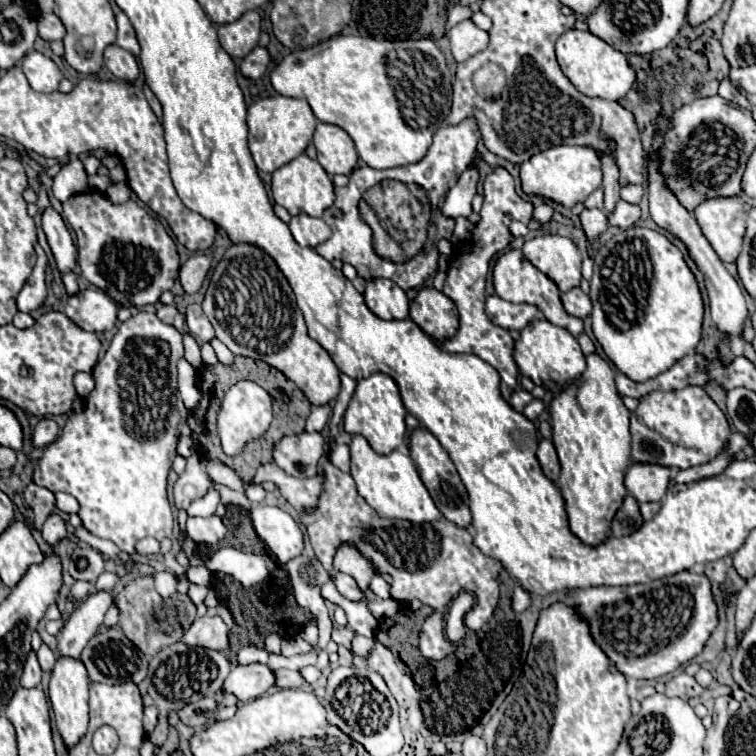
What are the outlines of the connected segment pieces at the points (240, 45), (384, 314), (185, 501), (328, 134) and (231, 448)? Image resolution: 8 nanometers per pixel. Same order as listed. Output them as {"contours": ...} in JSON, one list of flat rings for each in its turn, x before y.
{"contours":[[[249,10,239,20,217,28,219,42,231,58,247,56,257,46,259,32,261,32,261,16,255,10]],[[387,278,367,280,363,298,367,308,383,320,397,320,409,316,409,300,393,280]],[[193,452,187,458,187,468,173,486,175,506,179,510,185,510,193,500,205,496,205,492,209,490,211,480,209,480,209,476,205,472,205,466,207,466,207,458,197,454,197,452]],[[319,122,313,134,313,144,317,148,317,162,325,168,329,176,351,174,357,166,357,150,351,136,333,124]],[[249,380,233,384,223,398,223,412,219,414,219,420,217,420,219,436,223,440,221,444,223,452,227,456,239,456,251,440,263,436,269,430,271,420,273,420,271,396,259,384,253,384]]]}

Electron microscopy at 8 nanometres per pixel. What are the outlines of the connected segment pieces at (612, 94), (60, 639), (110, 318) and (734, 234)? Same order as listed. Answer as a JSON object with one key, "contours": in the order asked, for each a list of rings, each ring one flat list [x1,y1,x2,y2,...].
{"contours":[[[569,30,569,32,561,34,555,42,555,54,557,54,557,62,563,70,563,74,585,96,599,96,599,98,605,98,605,100,619,100,629,92,629,88,635,80,635,72,629,66,627,58,621,52,613,50,601,38,593,36,591,32]],[[99,592,89,596,69,618,61,634,57,636,57,656,77,658,85,644,93,638,97,628,103,624,103,616,111,606,113,596,109,592]],[[89,288,69,296,65,314,83,330,105,332,117,322,117,304,103,290]],[[713,198,695,208,703,236,723,262,737,262,745,236,747,212,739,198]]]}

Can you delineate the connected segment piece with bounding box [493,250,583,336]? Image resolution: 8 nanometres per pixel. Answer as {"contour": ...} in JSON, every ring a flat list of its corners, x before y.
{"contour":[[509,250,509,252,505,252,505,254,497,260,497,264,495,264,495,268,493,268,493,286,495,286,495,292,497,292,501,298,509,300,509,302,523,302,523,304,533,304,533,306,537,306,537,308,545,314,545,318,547,318,549,322,553,322,553,324,569,330,573,336,577,336,577,334,583,332,583,320,577,320,575,316,569,316,569,314,565,312,565,308,563,308,563,304,561,304,561,290,557,288,557,284,555,284,551,278,547,278,545,274,541,274,541,272,521,254,521,250]]}

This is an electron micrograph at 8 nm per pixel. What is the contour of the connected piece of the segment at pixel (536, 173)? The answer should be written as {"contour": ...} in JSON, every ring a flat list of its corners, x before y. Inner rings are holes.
{"contour":[[553,146,521,164,521,184,527,194,549,198,567,208,573,208,577,202,585,202,585,198,601,186,601,178,599,154,589,146]]}

